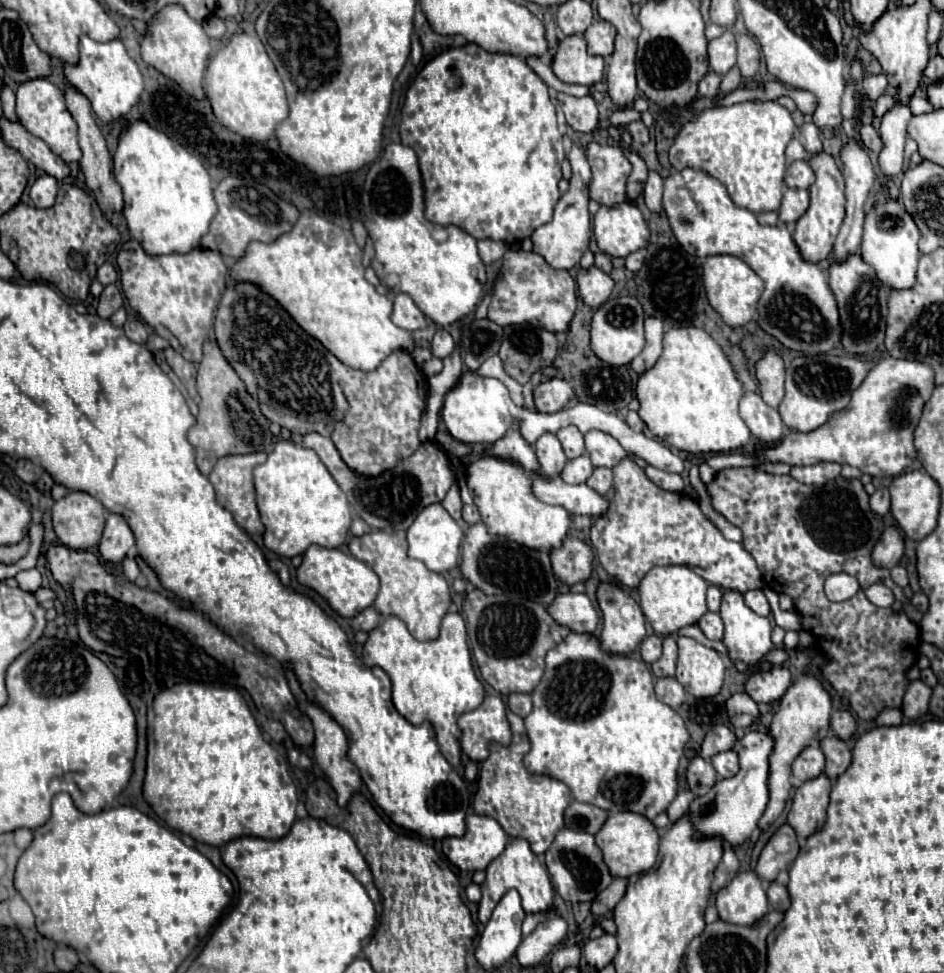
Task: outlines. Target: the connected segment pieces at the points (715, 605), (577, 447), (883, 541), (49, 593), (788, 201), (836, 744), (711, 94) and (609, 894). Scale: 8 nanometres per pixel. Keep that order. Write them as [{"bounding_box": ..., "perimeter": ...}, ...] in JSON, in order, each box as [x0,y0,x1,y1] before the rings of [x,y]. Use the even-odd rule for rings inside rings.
[{"bounding_box":[707,586,723,612],"perimeter":[[[709,586],[707,590],[707,606],[711,612],[719,612],[719,604],[723,598],[723,590],[719,586]]]},{"bounding_box":[557,426,585,458],"perimeter":[[[567,426],[563,430],[557,432],[557,438],[563,446],[563,452],[567,458],[577,458],[581,454],[585,454],[585,442],[583,442],[583,434],[575,428],[575,426]]]},{"bounding_box":[873,526,905,568],"perimeter":[[[897,526],[885,528],[877,546],[873,548],[873,562],[883,568],[893,568],[905,552],[905,542]]]},{"bounding_box":[35,588,55,610],"perimeter":[[[39,588],[39,590],[35,592],[35,596],[37,596],[39,604],[41,604],[45,610],[53,608],[53,602],[55,602],[55,592],[53,592],[51,588]]]},{"bounding_box":[779,188,809,226],"perimeter":[[[789,188],[783,196],[781,208],[779,208],[779,220],[787,226],[793,226],[809,208],[807,204],[807,192],[809,190],[799,190],[799,188]]]},{"bounding_box":[821,736,851,782],"perimeter":[[[827,736],[821,740],[821,750],[827,758],[827,766],[825,766],[825,776],[835,782],[851,764],[851,750],[845,746],[843,740],[839,740],[837,736]]]},{"bounding_box":[699,70,721,98],"perimeter":[[[713,70],[699,82],[699,96],[705,96],[705,98],[717,98],[719,94],[719,84],[721,84],[721,78],[717,74],[713,74]]]},{"bounding_box":[591,878,627,918],"perimeter":[[[615,878],[615,880],[595,898],[595,902],[593,902],[593,906],[591,906],[591,912],[593,912],[597,918],[609,914],[609,912],[617,906],[617,902],[623,898],[625,890],[627,890],[627,878]]]}]

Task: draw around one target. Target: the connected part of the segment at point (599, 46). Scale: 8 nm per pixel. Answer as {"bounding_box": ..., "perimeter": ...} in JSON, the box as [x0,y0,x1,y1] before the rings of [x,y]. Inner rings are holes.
{"bounding_box":[585,20,615,56],"perimeter":[[[595,20],[587,30],[585,30],[585,40],[589,46],[589,54],[595,56],[611,56],[613,54],[613,40],[615,40],[615,28],[605,22],[605,20]]]}

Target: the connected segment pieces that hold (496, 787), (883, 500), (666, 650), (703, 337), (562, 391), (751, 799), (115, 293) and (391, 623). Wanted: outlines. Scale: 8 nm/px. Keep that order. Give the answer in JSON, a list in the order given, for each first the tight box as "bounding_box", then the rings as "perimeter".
[{"bounding_box":[473,712,571,856],"perimeter":[[[507,712],[507,718],[511,724],[513,740],[507,748],[491,744],[491,754],[483,762],[483,768],[479,772],[479,790],[473,800],[473,810],[477,814],[495,818],[511,838],[525,838],[531,844],[533,854],[539,856],[549,850],[555,834],[565,826],[563,812],[569,806],[571,792],[559,780],[553,780],[549,776],[535,776],[525,770],[523,756],[529,752],[529,738],[523,718],[513,712]]]},{"bounding_box":[871,488,891,516],"perimeter":[[[879,488],[879,490],[871,496],[871,508],[873,508],[877,514],[881,514],[881,516],[885,516],[885,514],[889,512],[889,508],[891,508],[891,498],[889,498],[889,490],[887,490],[887,488]]]},{"bounding_box":[651,636,677,678],"perimeter":[[[667,636],[663,640],[663,654],[657,662],[651,664],[651,670],[657,678],[675,676],[675,664],[677,664],[677,642],[675,636]]]},{"bounding_box":[639,328,751,452],"perimeter":[[[671,328],[663,338],[663,354],[657,364],[639,376],[639,416],[653,436],[665,444],[691,452],[731,452],[747,446],[751,432],[739,416],[743,386],[723,348],[701,328]]]},{"bounding_box":[533,378,573,412],"perimeter":[[[551,378],[549,382],[539,384],[533,392],[535,408],[539,412],[559,412],[573,400],[573,396],[573,388],[561,378]]]},{"bounding_box":[687,732,773,848],"perimeter":[[[747,732],[739,742],[739,772],[733,778],[719,780],[705,796],[697,796],[687,812],[691,826],[693,826],[693,838],[705,840],[705,838],[721,838],[729,842],[733,848],[741,846],[751,832],[757,828],[759,818],[765,812],[767,800],[769,800],[769,754],[773,750],[773,738],[767,732]]]},{"bounding_box":[99,284,123,318],"perimeter":[[[109,284],[103,288],[101,296],[99,296],[99,316],[101,318],[109,318],[115,310],[119,310],[123,306],[123,298],[121,298],[121,292],[115,284]]]},{"bounding_box":[363,614,485,768],"perimeter":[[[447,614],[443,618],[439,638],[429,642],[415,640],[397,616],[387,616],[373,632],[369,632],[363,648],[363,662],[367,666],[379,666],[389,674],[397,712],[415,726],[423,720],[431,722],[447,762],[459,768],[463,764],[463,752],[459,744],[461,730],[457,720],[463,712],[475,710],[485,698],[483,684],[477,680],[471,664],[467,632],[461,614]]]}]

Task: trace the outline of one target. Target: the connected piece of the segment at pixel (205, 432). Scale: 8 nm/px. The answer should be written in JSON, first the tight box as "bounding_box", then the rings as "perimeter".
{"bounding_box":[187,342,269,476],"perimeter":[[[205,342],[203,346],[203,360],[197,370],[197,392],[201,396],[197,426],[189,430],[187,438],[197,448],[197,466],[203,476],[213,470],[217,458],[227,454],[251,454],[269,450],[269,420],[261,414],[259,402],[247,394],[241,378],[229,366],[215,342]]]}

